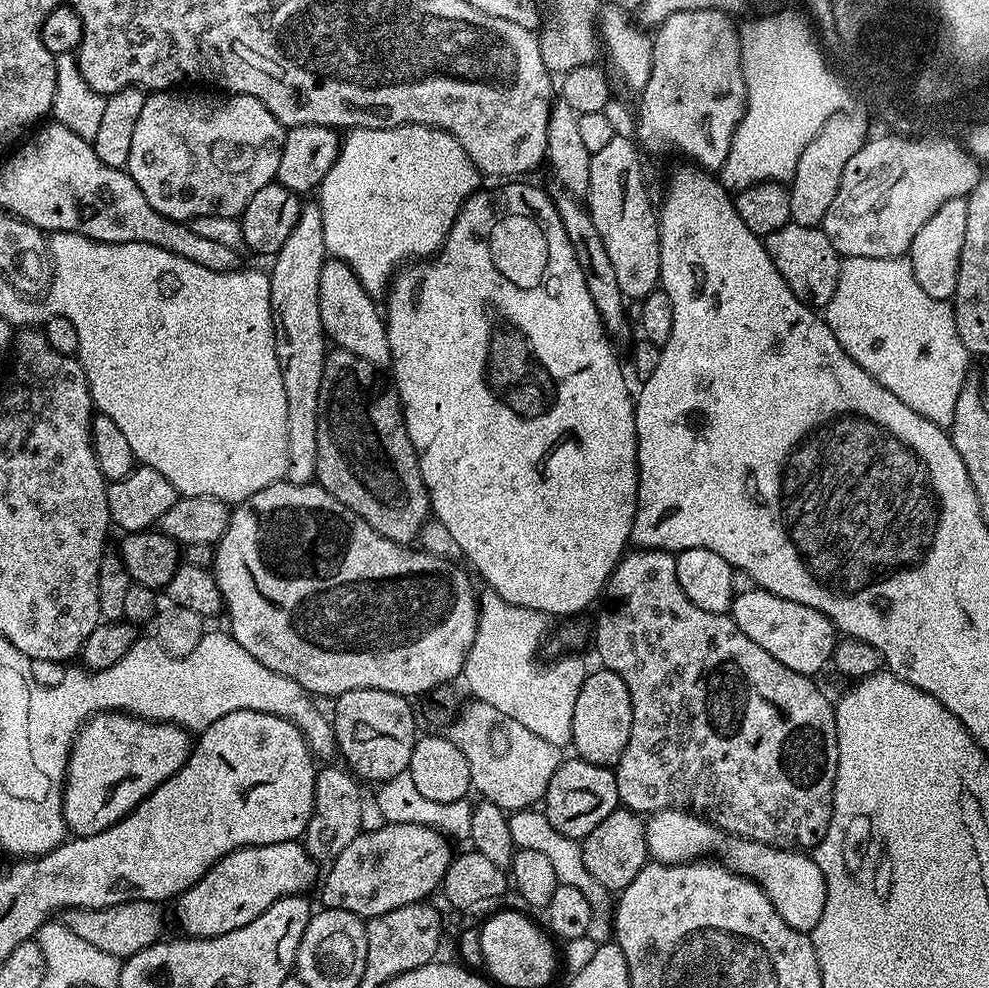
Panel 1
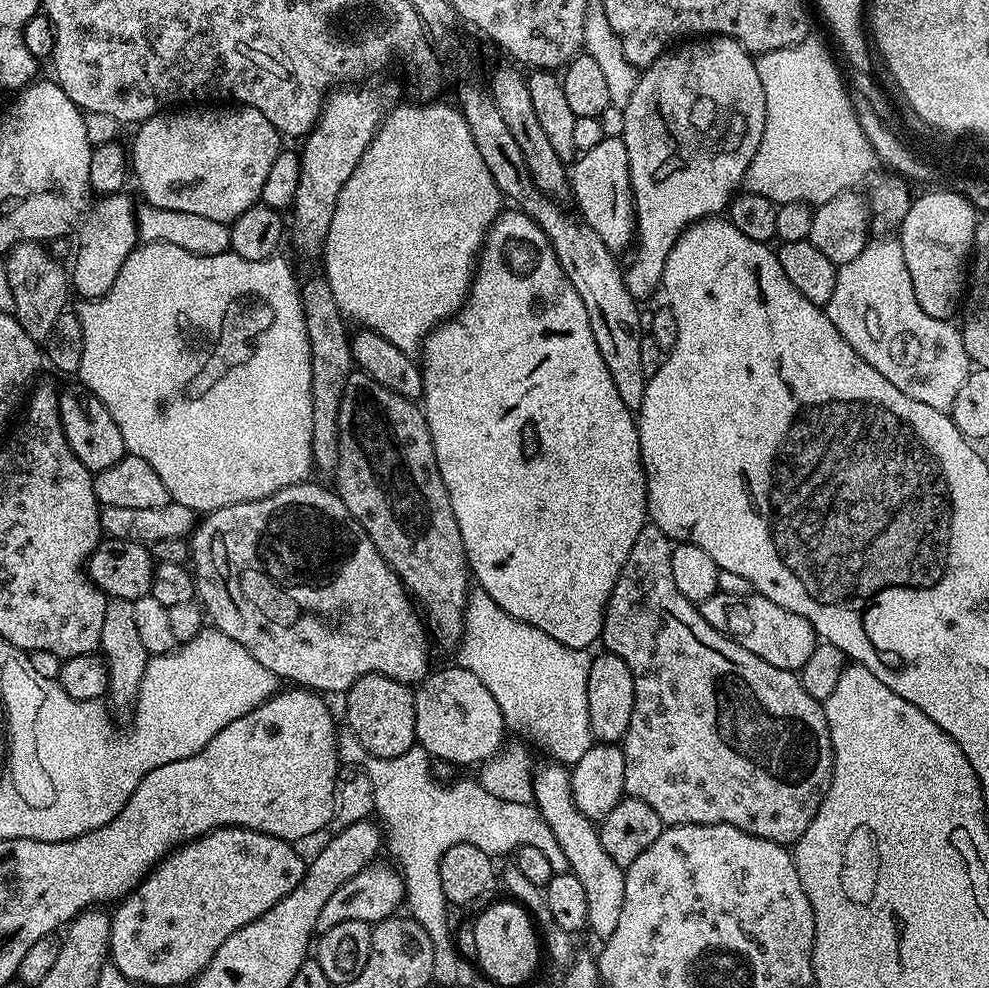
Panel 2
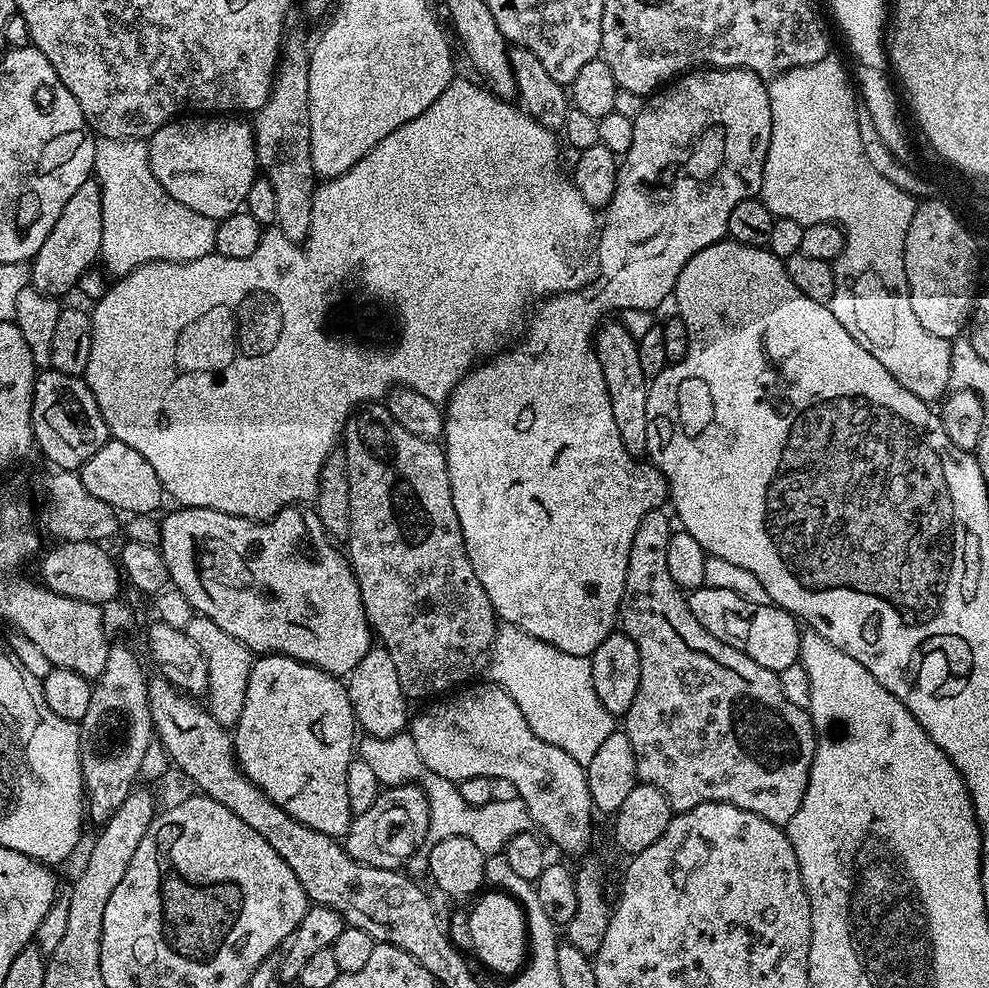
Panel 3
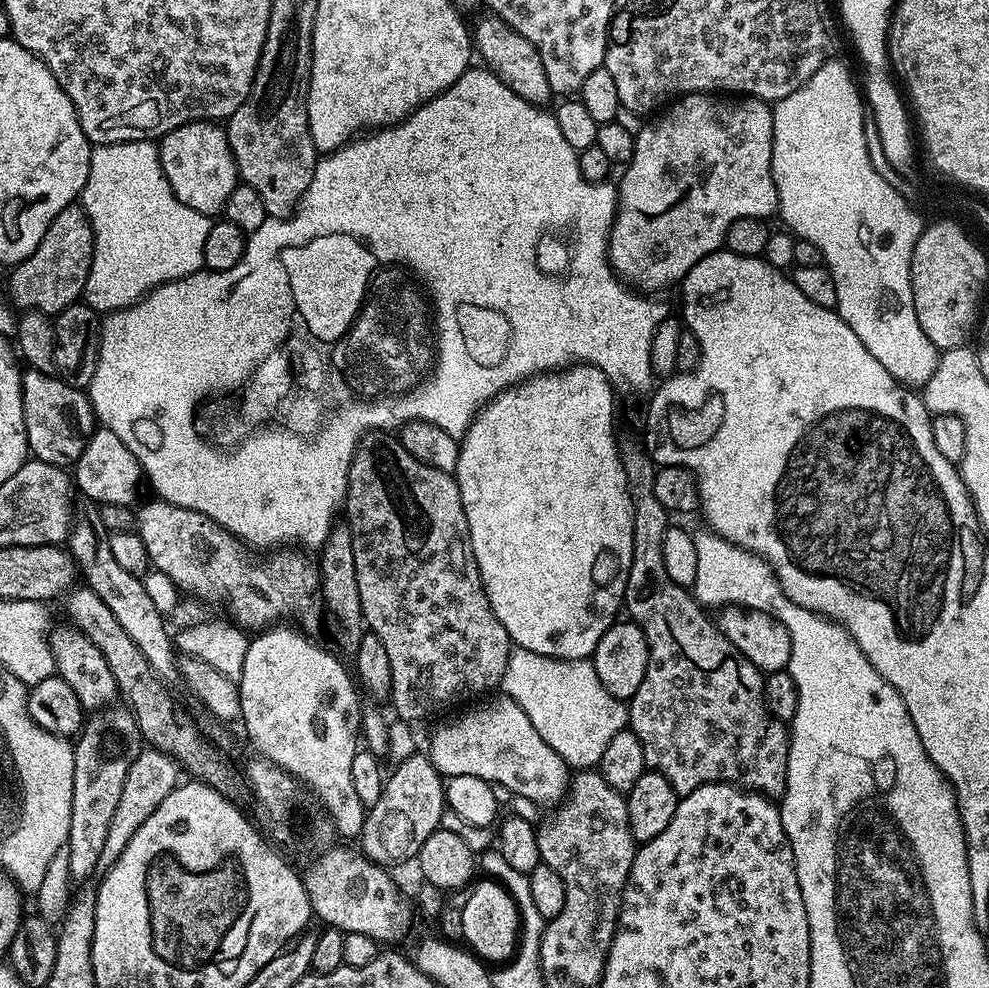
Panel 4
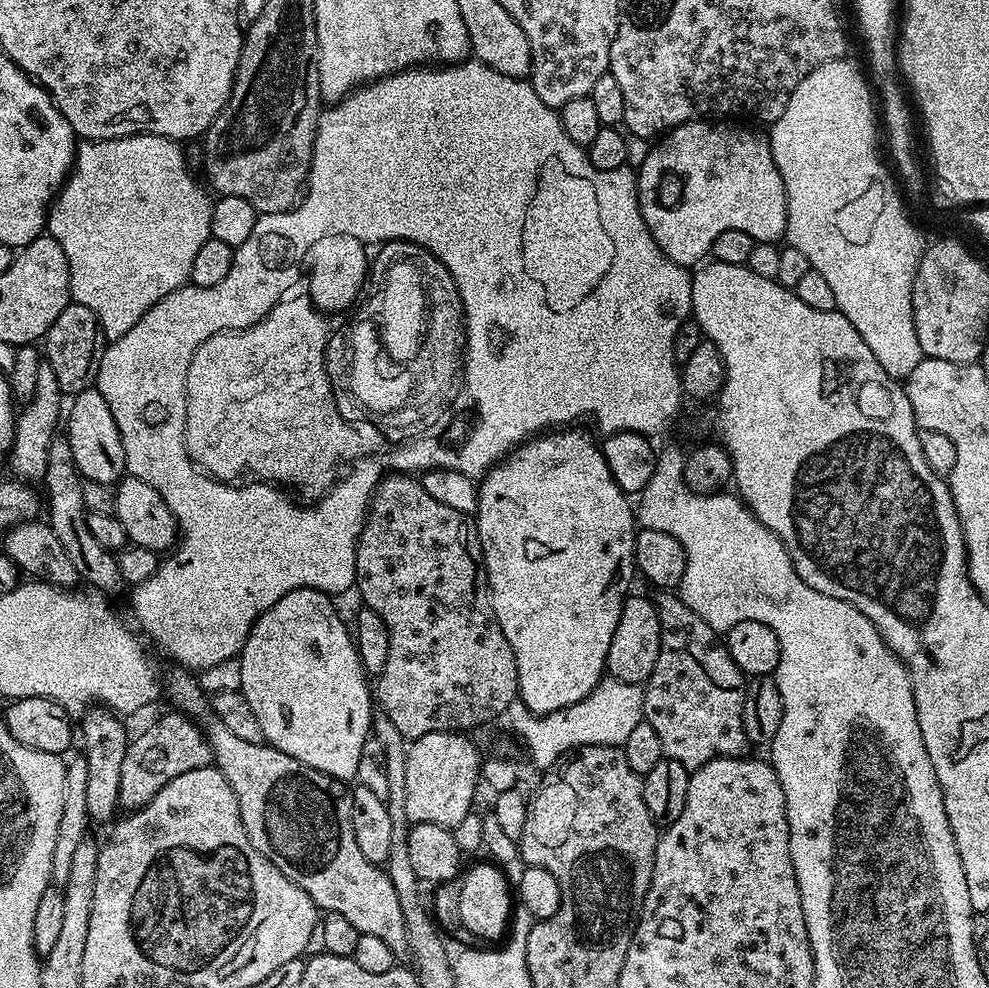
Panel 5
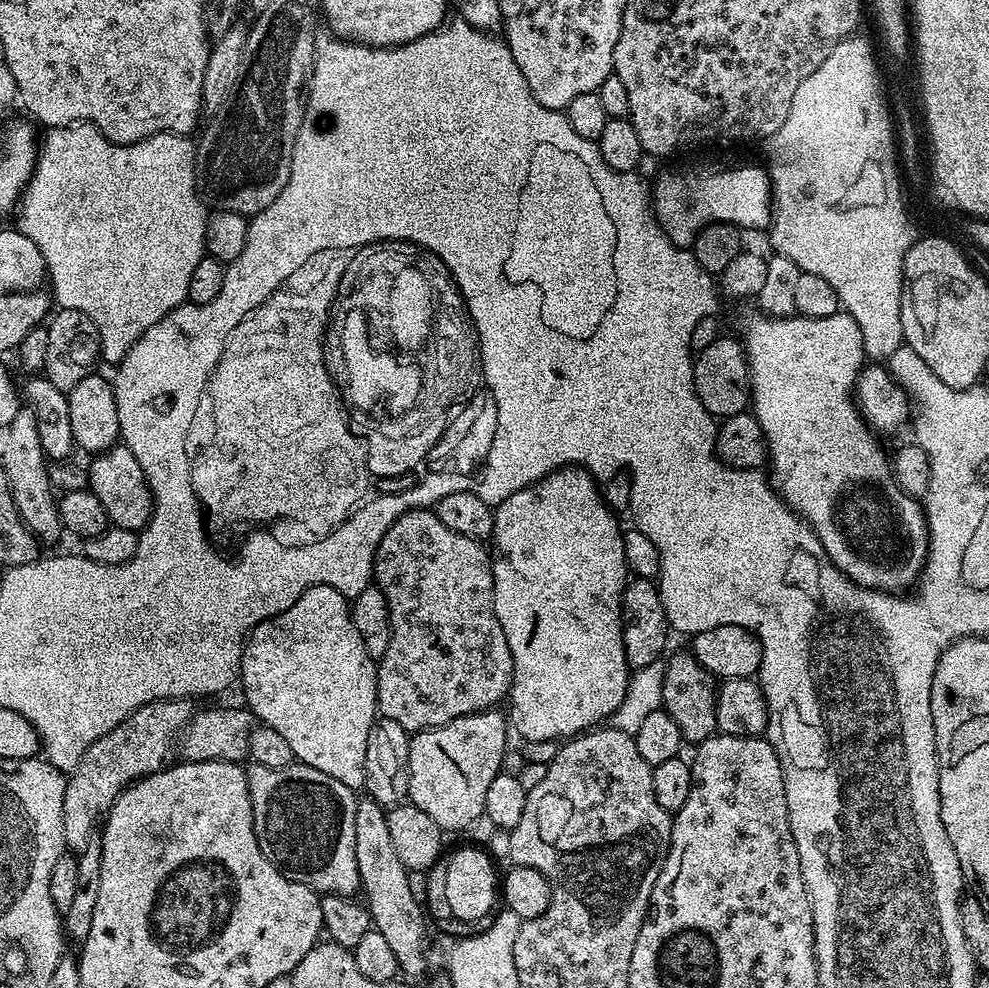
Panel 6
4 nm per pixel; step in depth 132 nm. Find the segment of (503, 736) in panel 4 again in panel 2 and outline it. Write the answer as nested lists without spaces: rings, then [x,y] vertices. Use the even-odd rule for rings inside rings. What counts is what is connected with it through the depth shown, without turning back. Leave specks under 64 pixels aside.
[[[453,664],[448,668],[444,668],[438,672],[436,670],[431,671],[428,676],[424,678],[415,689],[415,734],[419,745],[428,753],[433,759],[440,759],[446,762],[452,762],[454,764],[475,764],[479,765],[486,762],[489,758],[493,757],[503,745],[503,736],[506,736],[506,725],[502,718],[502,712],[498,707],[498,702],[495,702],[494,696],[490,694],[490,690],[486,686],[482,685],[477,677],[470,670],[466,670],[459,664]],[[550,762],[533,773],[534,803],[550,826],[566,855],[569,871],[572,871],[585,889],[587,906],[587,929],[599,941],[608,940],[618,926],[625,898],[623,867],[606,853],[601,846],[597,825],[578,810],[572,798],[569,771],[559,763]]]

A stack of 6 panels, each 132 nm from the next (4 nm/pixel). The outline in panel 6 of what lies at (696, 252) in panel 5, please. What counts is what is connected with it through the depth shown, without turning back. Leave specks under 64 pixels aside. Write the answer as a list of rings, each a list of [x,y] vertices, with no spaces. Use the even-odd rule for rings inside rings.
[[[740,164],[737,168],[720,168],[711,172],[704,168],[672,168],[664,172],[656,181],[651,181],[650,195],[652,211],[656,213],[656,221],[670,238],[670,242],[679,248],[691,249],[696,242],[696,233],[711,224],[734,224],[741,230],[747,228],[767,229],[772,223],[774,201],[772,199],[772,181],[763,167],[756,164]]]

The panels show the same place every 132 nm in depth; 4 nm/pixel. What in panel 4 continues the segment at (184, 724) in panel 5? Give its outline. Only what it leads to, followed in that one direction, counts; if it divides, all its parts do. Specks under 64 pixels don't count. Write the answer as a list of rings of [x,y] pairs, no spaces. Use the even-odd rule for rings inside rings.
[[[151,746],[140,751],[126,774],[126,786],[122,786],[122,798],[118,798],[118,807],[114,810],[114,819],[110,822],[110,830],[106,834],[106,846],[102,846],[101,869],[111,868],[112,863],[122,854],[122,850],[126,850],[130,838],[138,834],[142,822],[146,822],[146,818],[150,818],[150,814],[154,814],[154,810],[162,806],[166,794],[175,790],[181,776],[180,765],[168,753]]]

